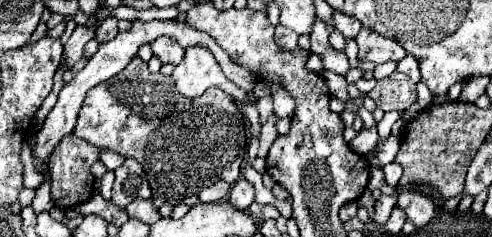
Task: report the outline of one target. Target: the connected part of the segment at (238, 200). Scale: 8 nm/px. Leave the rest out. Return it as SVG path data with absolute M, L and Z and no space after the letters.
M238 180L230 190L228 202L238 210L246 210L254 202L254 186L248 180Z

